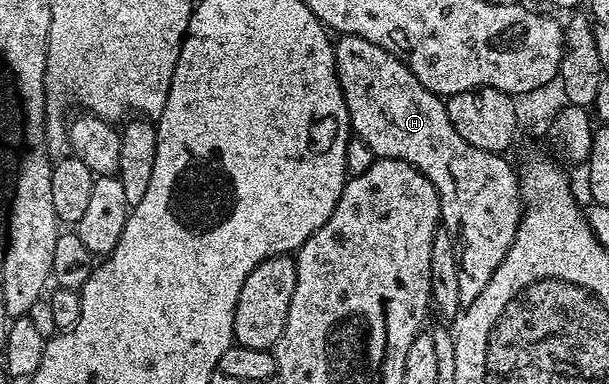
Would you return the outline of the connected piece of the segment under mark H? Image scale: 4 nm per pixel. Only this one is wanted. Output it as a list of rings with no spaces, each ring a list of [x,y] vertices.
[[[342,35],[336,40],[333,53],[339,85],[343,89],[343,97],[347,101],[349,126],[352,134],[361,139],[372,149],[379,159],[402,159],[412,167],[418,167],[422,173],[435,185],[437,196],[441,198],[442,212],[454,211],[457,214],[457,231],[461,234],[457,264],[459,265],[459,301],[462,308],[469,307],[483,289],[487,289],[487,281],[499,269],[503,257],[507,257],[507,249],[515,241],[515,233],[521,224],[523,200],[518,172],[513,172],[511,164],[505,160],[504,154],[487,149],[475,149],[459,133],[455,133],[455,125],[451,125],[451,117],[447,117],[445,99],[431,93],[387,49],[379,49],[371,41],[358,35]]]

